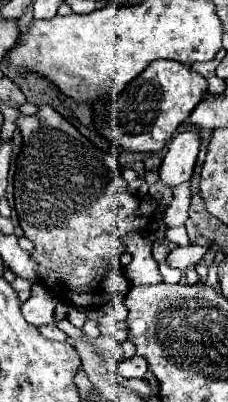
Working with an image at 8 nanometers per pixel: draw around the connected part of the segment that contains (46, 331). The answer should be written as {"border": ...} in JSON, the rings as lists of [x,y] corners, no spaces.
{"border":[[[50,323],[50,325],[44,325],[40,327],[40,333],[46,337],[46,339],[52,339],[52,341],[66,341],[66,333],[62,333],[56,323]]]}

